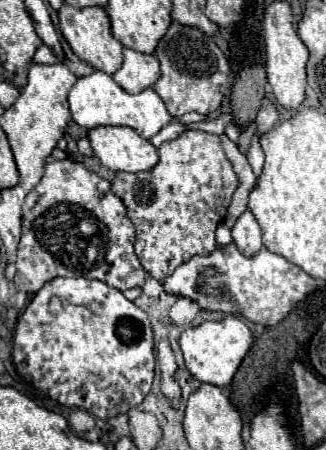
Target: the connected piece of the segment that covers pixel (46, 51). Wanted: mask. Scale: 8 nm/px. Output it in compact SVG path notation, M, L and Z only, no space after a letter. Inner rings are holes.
M41 46L41 48L37 50L37 54L33 56L33 62L37 62L37 64L57 64L59 60L57 60L55 54L51 52L51 48Z

